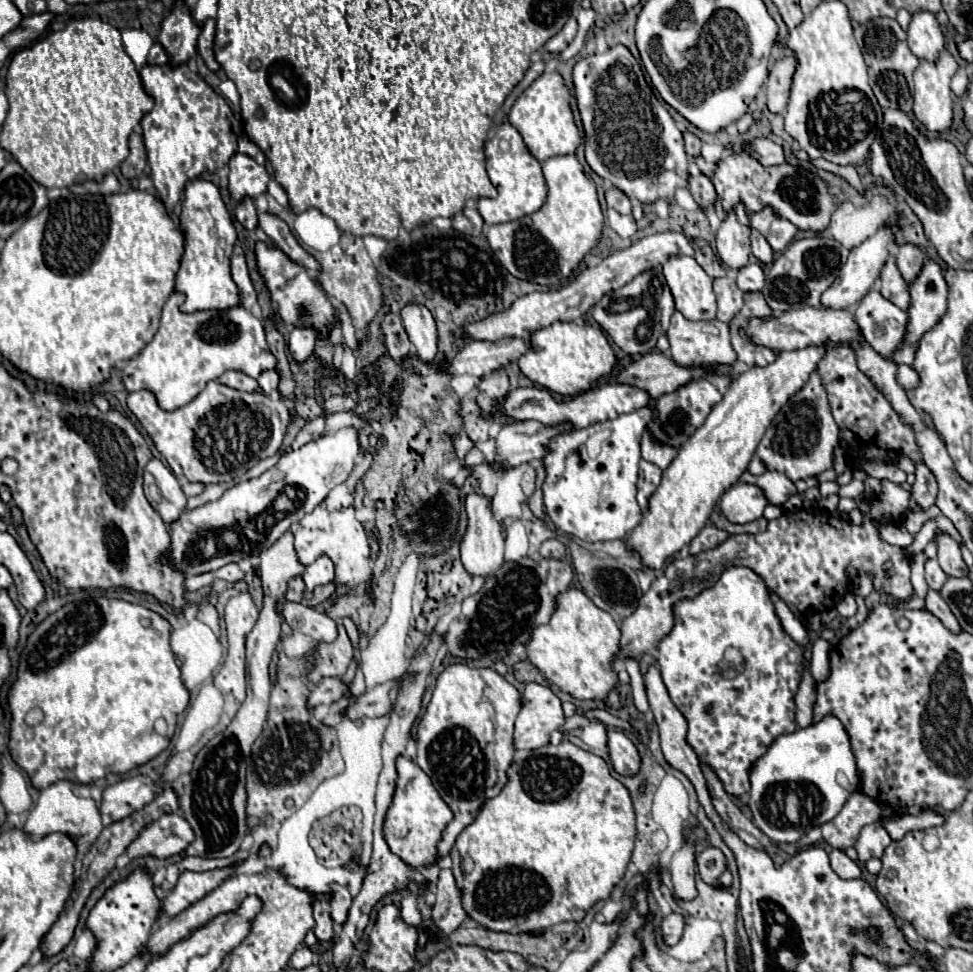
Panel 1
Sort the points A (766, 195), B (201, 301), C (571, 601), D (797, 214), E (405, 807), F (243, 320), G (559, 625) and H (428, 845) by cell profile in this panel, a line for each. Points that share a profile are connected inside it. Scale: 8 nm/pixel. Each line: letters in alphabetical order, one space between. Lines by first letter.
A D
B
C G
E H
F

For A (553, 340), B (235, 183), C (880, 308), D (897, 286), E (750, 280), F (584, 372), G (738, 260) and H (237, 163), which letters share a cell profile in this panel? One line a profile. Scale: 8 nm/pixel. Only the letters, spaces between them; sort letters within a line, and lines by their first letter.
A F
B H
C
D
E
G

